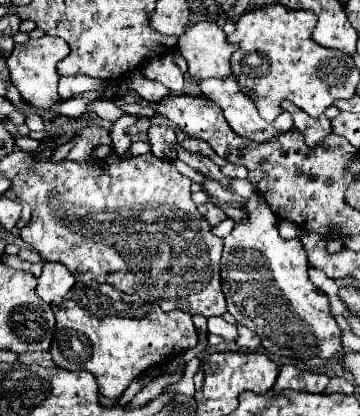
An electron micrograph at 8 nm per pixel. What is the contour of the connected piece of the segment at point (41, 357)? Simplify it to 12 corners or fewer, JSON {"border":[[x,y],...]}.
{"border":[[25,353],[19,359],[23,363],[37,363],[43,367],[53,365],[51,353]]}

